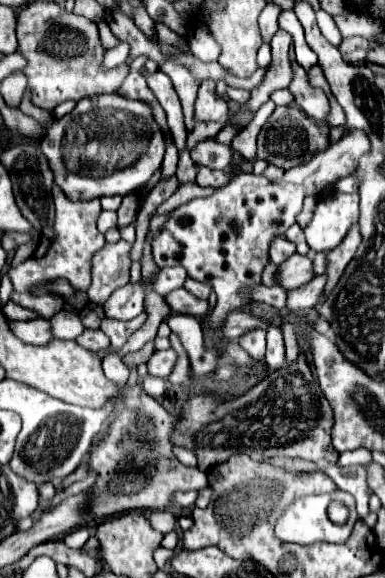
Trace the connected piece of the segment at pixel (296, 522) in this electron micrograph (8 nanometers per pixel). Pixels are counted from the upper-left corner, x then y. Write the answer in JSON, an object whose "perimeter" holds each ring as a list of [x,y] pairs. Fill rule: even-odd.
{"perimeter":[[[335,489],[331,493],[319,493],[319,495],[305,495],[305,497],[297,497],[289,507],[285,507],[285,511],[281,513],[281,517],[275,523],[275,537],[285,541],[285,543],[301,543],[301,545],[313,545],[319,541],[327,541],[327,543],[345,543],[345,539],[351,535],[351,529],[355,525],[355,521],[359,519],[357,511],[355,511],[355,497],[349,495],[347,491]],[[339,499],[349,507],[349,519],[345,525],[335,525],[329,521],[327,517],[327,505]]]}

